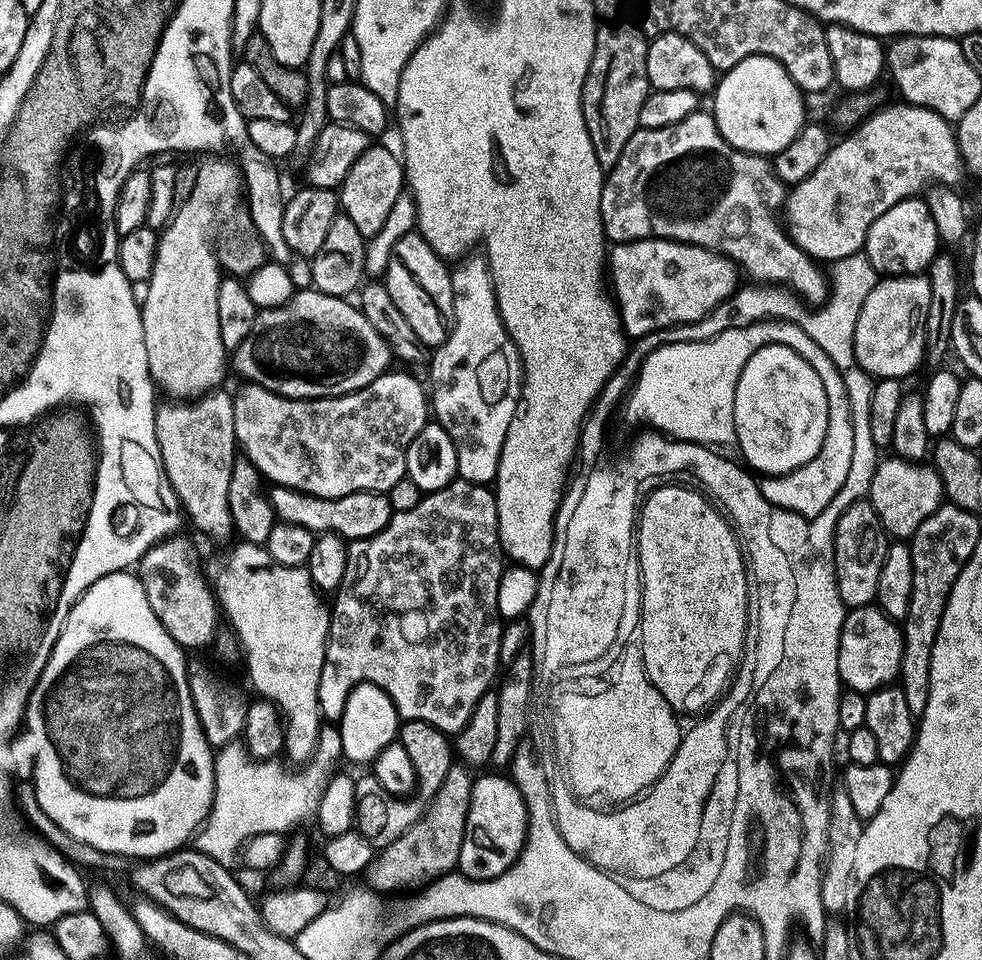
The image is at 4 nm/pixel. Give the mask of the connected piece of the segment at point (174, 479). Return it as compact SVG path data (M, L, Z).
M213 390L191 402L161 403L156 410L156 437L160 461L164 464L164 474L167 487L174 490L180 500L180 506L185 517L192 519L192 524L200 532L213 536L216 540L224 540L233 535L234 525L230 514L230 474L232 466L238 459L238 445L234 434L233 393Z

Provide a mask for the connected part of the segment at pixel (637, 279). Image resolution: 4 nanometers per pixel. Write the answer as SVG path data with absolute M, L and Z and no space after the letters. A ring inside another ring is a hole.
M625 240L611 245L606 256L610 292L629 337L660 331L676 324L698 322L737 291L738 268L727 256L683 244L680 240Z

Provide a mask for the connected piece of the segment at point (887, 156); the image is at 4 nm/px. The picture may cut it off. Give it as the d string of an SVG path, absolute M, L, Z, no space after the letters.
M899 102L889 108L877 107L870 116L864 117L854 130L847 133L845 140L837 139L832 148L822 158L818 170L810 174L802 182L791 185L782 209L786 217L786 231L800 249L817 262L835 262L861 251L864 239L878 214L890 210L898 202L923 193L929 186L956 186L966 176L964 159L960 156L960 147L956 144L953 125L941 123L940 140L928 140L924 144L924 161L916 161L916 135L920 132L920 124L916 115L922 110L917 104Z

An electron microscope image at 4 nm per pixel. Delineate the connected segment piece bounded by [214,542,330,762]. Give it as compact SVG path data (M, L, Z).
M237 543L237 548L228 556L228 561L216 572L214 595L221 613L228 615L231 631L239 651L244 652L244 664L248 667L248 680L257 693L278 709L284 732L283 755L292 760L311 760L320 743L322 717L318 702L318 682L322 678L324 655L328 645L328 621L330 608L323 604L321 593L312 582L307 567L291 568L272 559L263 544Z

